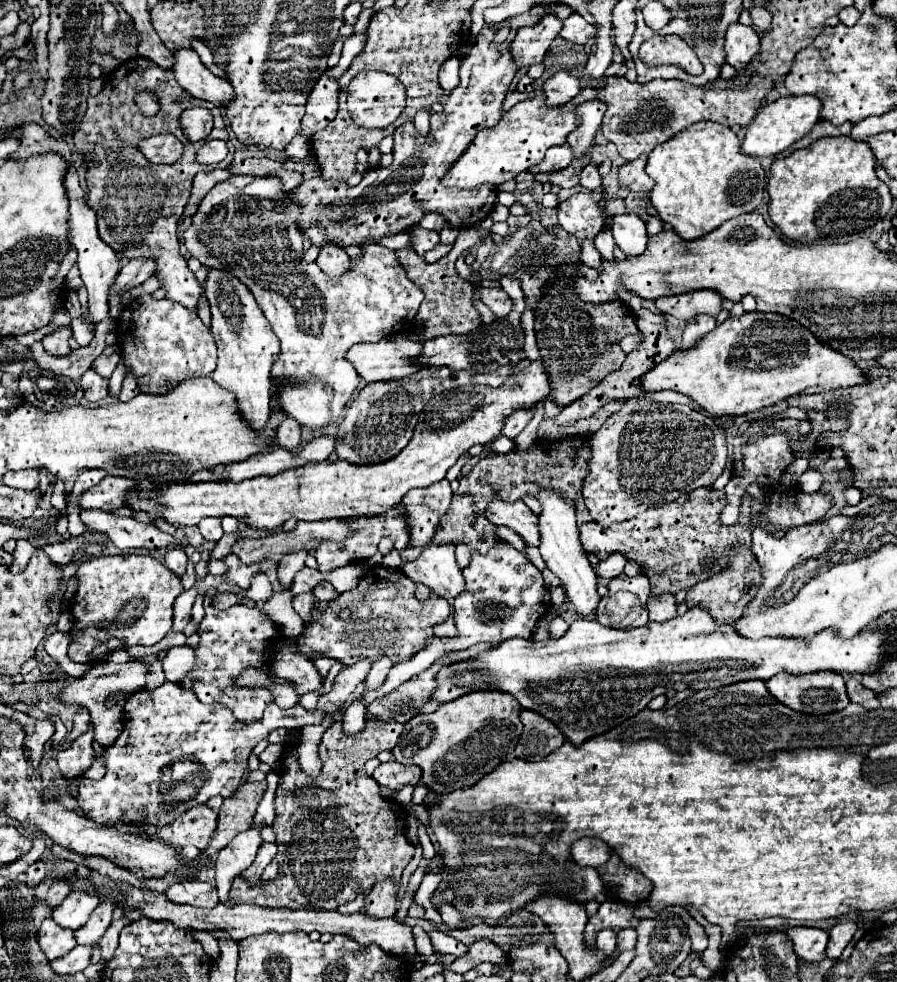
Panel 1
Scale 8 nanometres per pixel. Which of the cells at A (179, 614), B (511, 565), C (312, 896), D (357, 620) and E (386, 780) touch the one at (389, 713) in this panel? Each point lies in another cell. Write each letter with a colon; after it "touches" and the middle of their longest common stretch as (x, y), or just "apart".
A: apart
B: touches (421, 671)
C: touches (383, 720)
D: apart
E: apart

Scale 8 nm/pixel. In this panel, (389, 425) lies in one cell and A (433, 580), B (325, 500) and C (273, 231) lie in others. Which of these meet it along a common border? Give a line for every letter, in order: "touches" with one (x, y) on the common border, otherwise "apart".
A: apart
B: touches (419, 420)
C: touches (344, 411)

